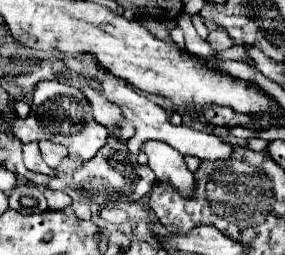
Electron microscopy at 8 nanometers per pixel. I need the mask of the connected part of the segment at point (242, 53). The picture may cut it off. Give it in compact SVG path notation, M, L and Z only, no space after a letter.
M233 45L221 53L217 53L219 61L249 61L249 49L245 45Z

